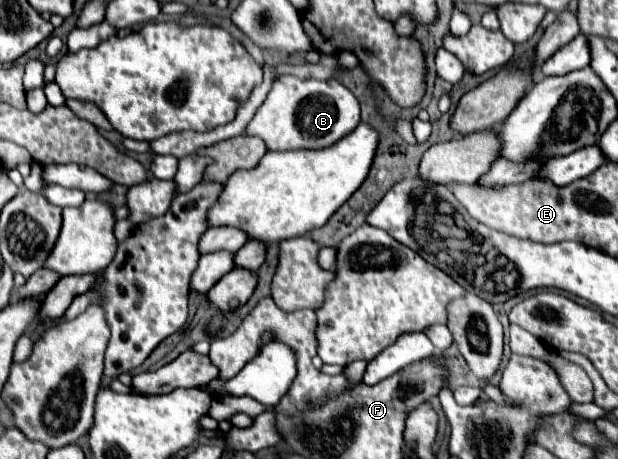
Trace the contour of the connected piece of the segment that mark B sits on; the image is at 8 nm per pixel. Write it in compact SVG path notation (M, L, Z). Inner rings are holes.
M281 75L275 79L267 99L249 121L245 135L265 141L267 151L291 149L325 149L349 135L359 125L359 101L335 79L299 79Z

